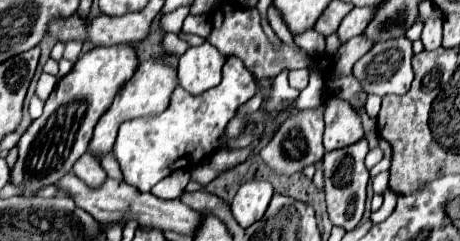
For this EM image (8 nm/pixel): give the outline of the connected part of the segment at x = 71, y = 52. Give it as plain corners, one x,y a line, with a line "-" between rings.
68,40
64,42
64,58
70,62
76,62
82,50
82,42
80,40

